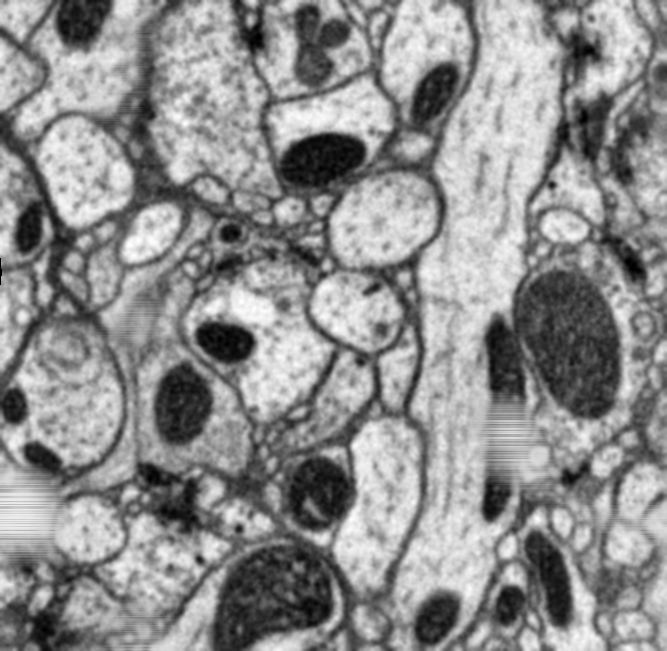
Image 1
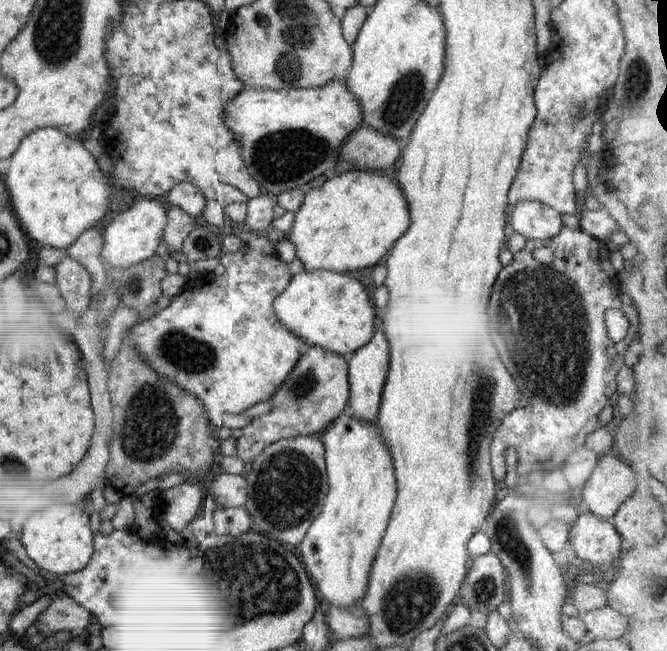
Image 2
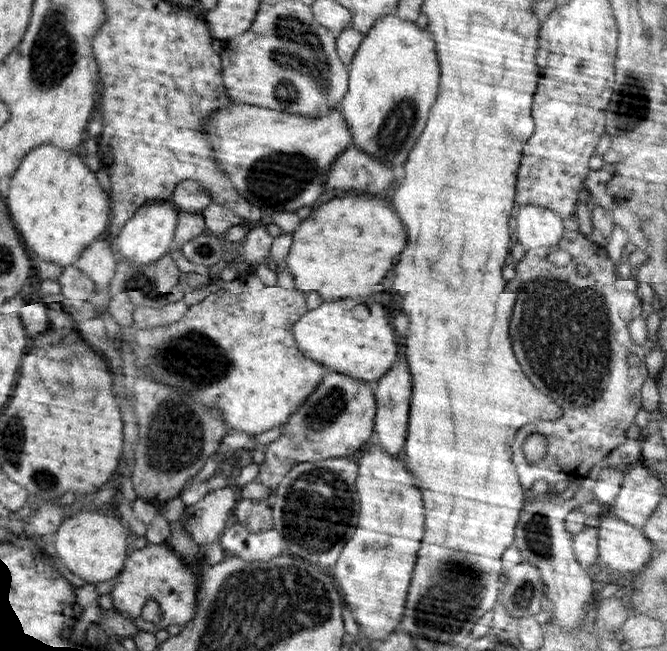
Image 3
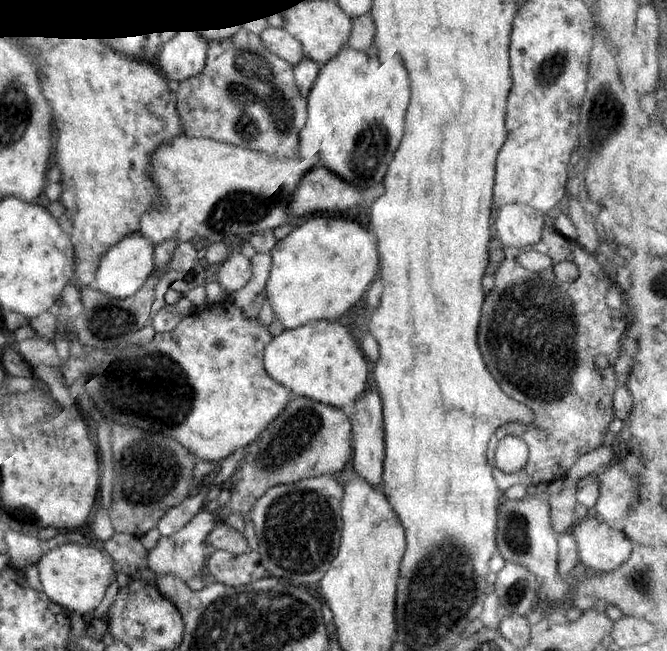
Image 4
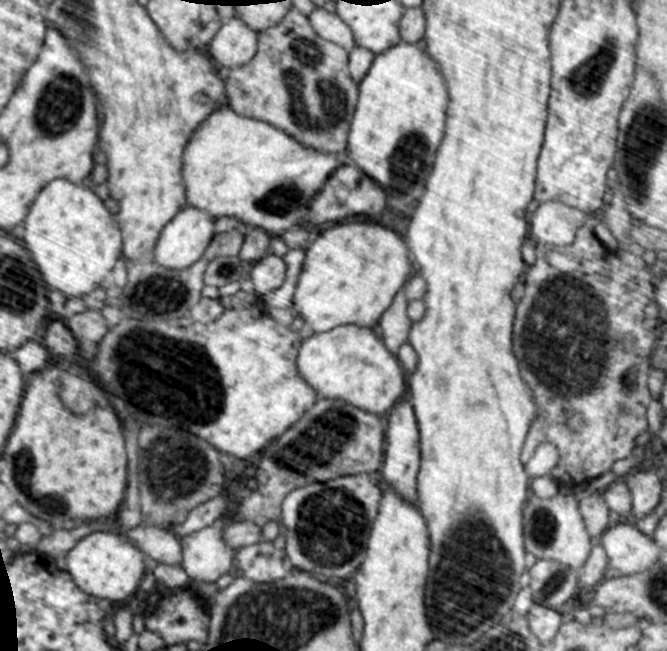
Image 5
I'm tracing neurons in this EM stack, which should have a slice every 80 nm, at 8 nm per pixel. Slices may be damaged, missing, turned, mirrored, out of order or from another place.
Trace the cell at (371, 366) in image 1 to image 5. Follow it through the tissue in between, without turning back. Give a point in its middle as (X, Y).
(335, 440)

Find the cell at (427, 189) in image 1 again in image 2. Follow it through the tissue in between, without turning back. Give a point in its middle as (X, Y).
(349, 223)

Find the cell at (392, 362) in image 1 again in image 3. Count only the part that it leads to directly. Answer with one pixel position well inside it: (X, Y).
(394, 391)

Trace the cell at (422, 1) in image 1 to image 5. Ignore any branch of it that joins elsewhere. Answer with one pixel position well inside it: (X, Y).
(401, 117)

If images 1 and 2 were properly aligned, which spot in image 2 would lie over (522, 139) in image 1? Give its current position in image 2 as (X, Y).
(498, 134)

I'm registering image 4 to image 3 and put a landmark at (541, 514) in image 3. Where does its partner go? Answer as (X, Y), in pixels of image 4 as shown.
(522, 519)

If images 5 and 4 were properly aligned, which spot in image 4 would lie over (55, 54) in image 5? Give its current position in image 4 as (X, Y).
(0, 78)

